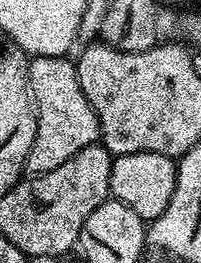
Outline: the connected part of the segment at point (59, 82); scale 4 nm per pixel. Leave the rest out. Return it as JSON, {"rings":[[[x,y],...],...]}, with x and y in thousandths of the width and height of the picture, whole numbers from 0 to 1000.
{"rings":[[[343,213],[169,217],[149,240],[149,354],[169,365],[169,411],[189,418],[189,510],[139,574],[134,662],[279,650],[279,635],[358,605],[378,574],[493,532],[488,441],[418,346],[398,346],[388,270]]]}

